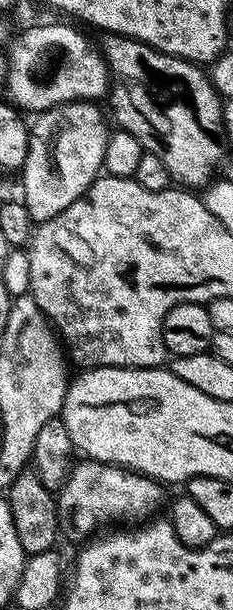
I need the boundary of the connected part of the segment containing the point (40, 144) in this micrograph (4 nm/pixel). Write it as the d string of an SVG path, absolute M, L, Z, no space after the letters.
M72 102L59 107L53 107L45 112L44 117L38 117L29 124L30 140L26 150L26 159L20 168L20 178L25 188L26 208L35 224L46 223L52 217L64 213L68 205L81 199L84 192L99 178L106 162L108 146L108 130L102 120L102 111L97 102Z

